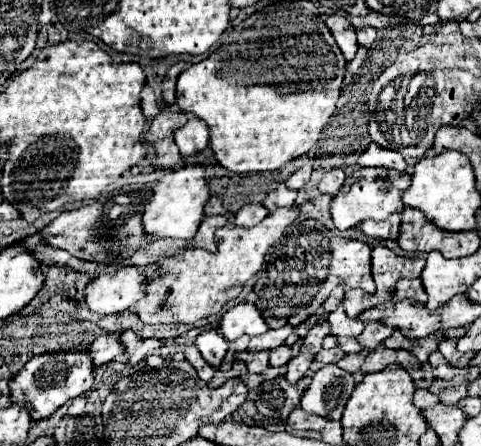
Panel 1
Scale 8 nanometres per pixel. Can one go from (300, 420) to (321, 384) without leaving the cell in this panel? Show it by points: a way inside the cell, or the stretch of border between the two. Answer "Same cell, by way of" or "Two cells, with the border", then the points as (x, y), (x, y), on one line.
Two cells, with the border (300, 405), (301, 408), (305, 410), (305, 412), (316, 414), (328, 419)

